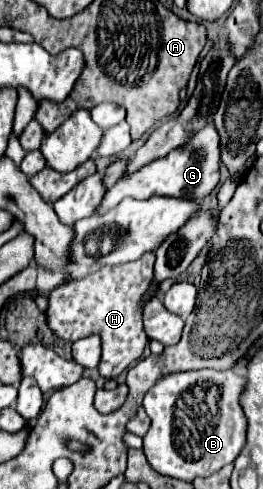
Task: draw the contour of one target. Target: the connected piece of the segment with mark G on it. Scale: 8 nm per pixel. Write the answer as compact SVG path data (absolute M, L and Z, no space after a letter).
M206 125L204 131L196 133L194 141L190 141L188 145L184 145L180 149L174 149L164 159L156 159L156 161L144 165L144 169L132 173L132 177L120 179L104 195L104 199L98 205L94 215L104 215L108 209L114 209L118 205L118 201L124 199L124 197L148 199L152 195L170 195L170 197L202 199L204 195L208 195L218 185L218 179L220 179L218 167L220 167L220 139L218 139L218 133L216 133L214 125Z

